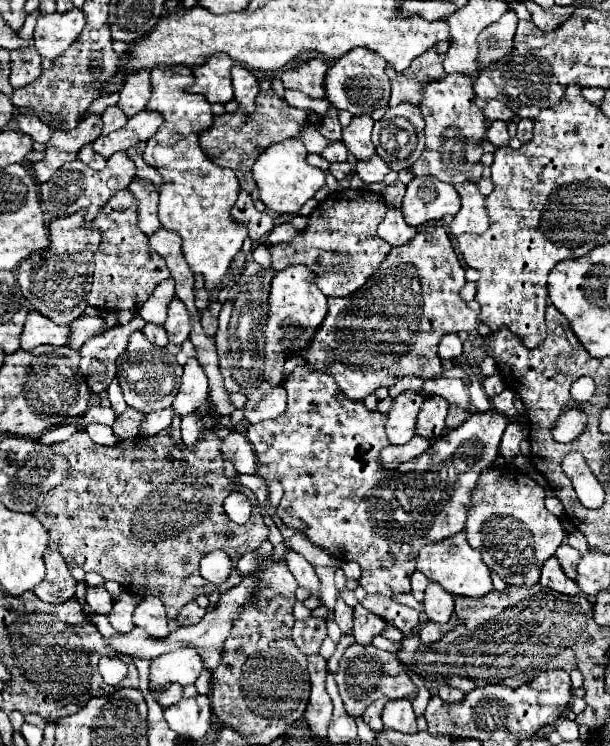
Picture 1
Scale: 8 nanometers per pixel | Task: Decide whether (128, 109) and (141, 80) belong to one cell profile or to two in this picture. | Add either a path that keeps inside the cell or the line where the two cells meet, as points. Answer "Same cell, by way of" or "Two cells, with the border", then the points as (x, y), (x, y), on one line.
Same cell, by way of (125, 107)

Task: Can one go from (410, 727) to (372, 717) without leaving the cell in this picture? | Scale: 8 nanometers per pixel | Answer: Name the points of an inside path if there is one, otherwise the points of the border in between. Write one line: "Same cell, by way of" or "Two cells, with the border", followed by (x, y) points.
Two cells, with the border (383, 730), (383, 722), (381, 719), (381, 715), (384, 706), (386, 705), (387, 699)

